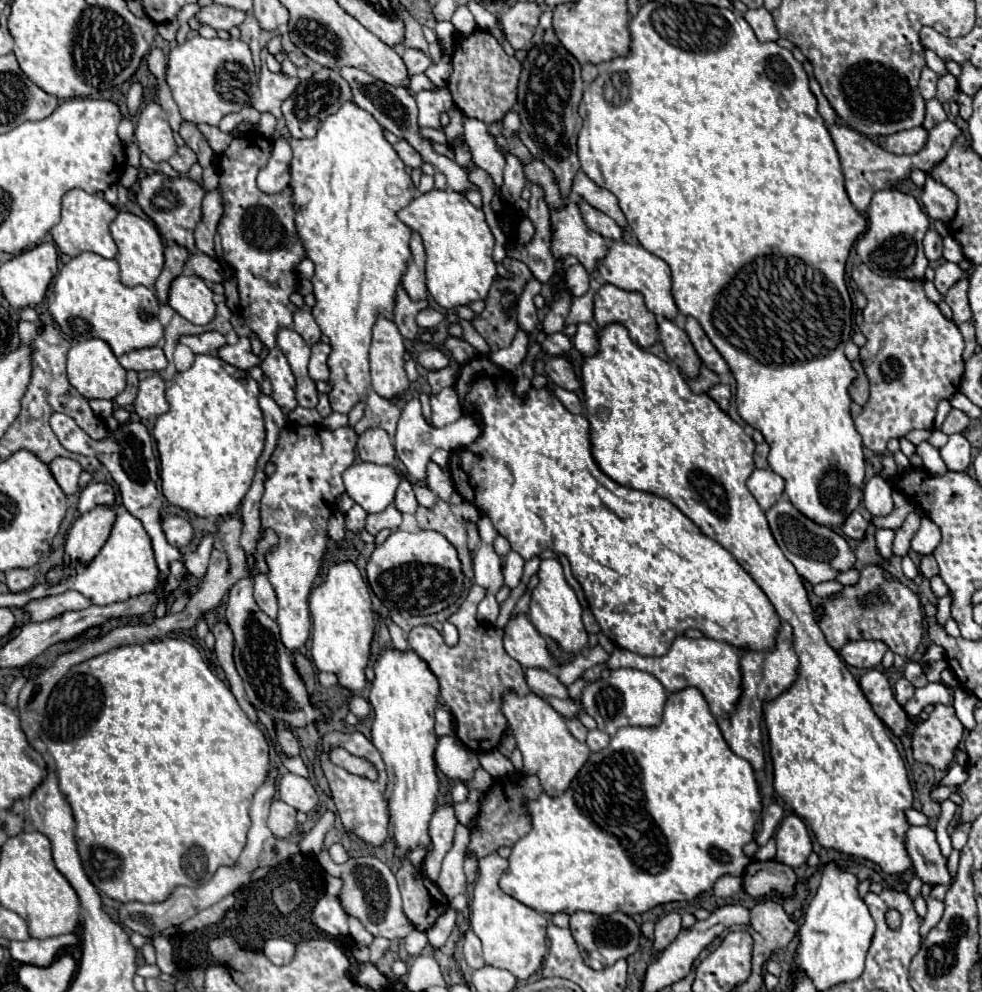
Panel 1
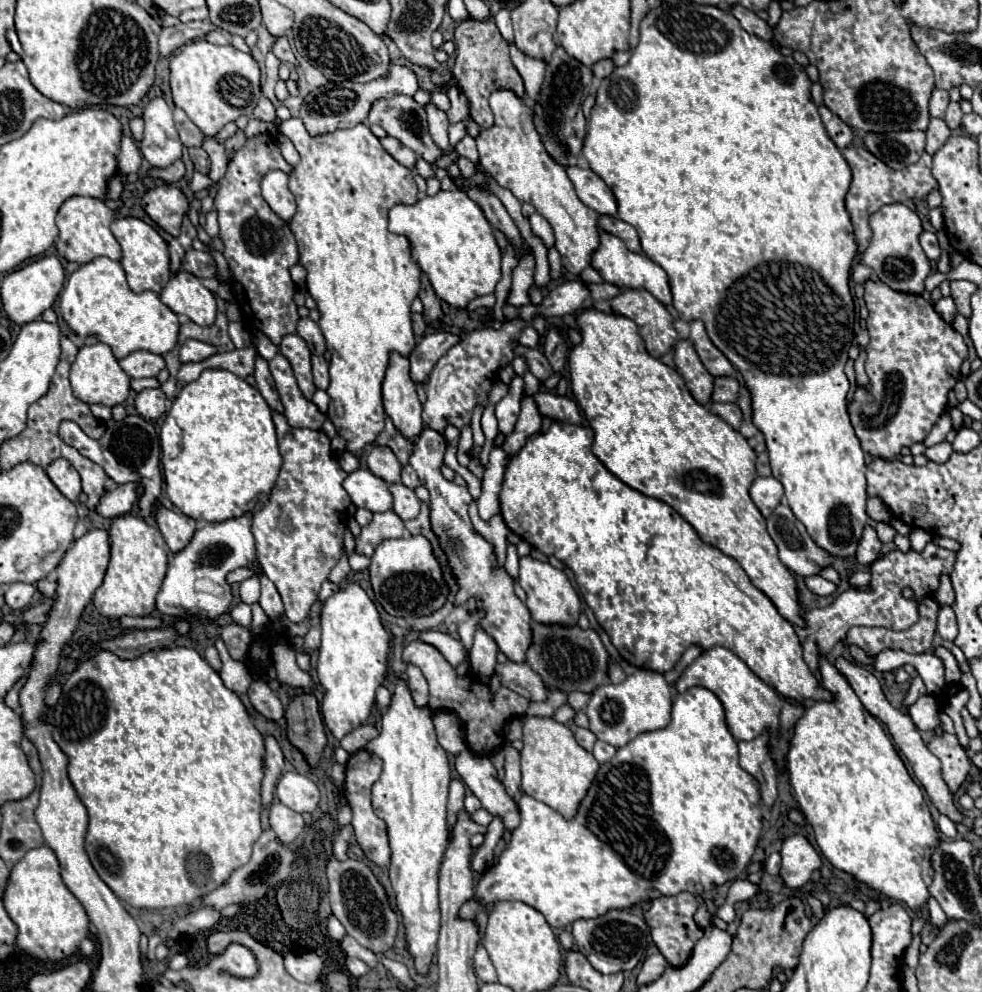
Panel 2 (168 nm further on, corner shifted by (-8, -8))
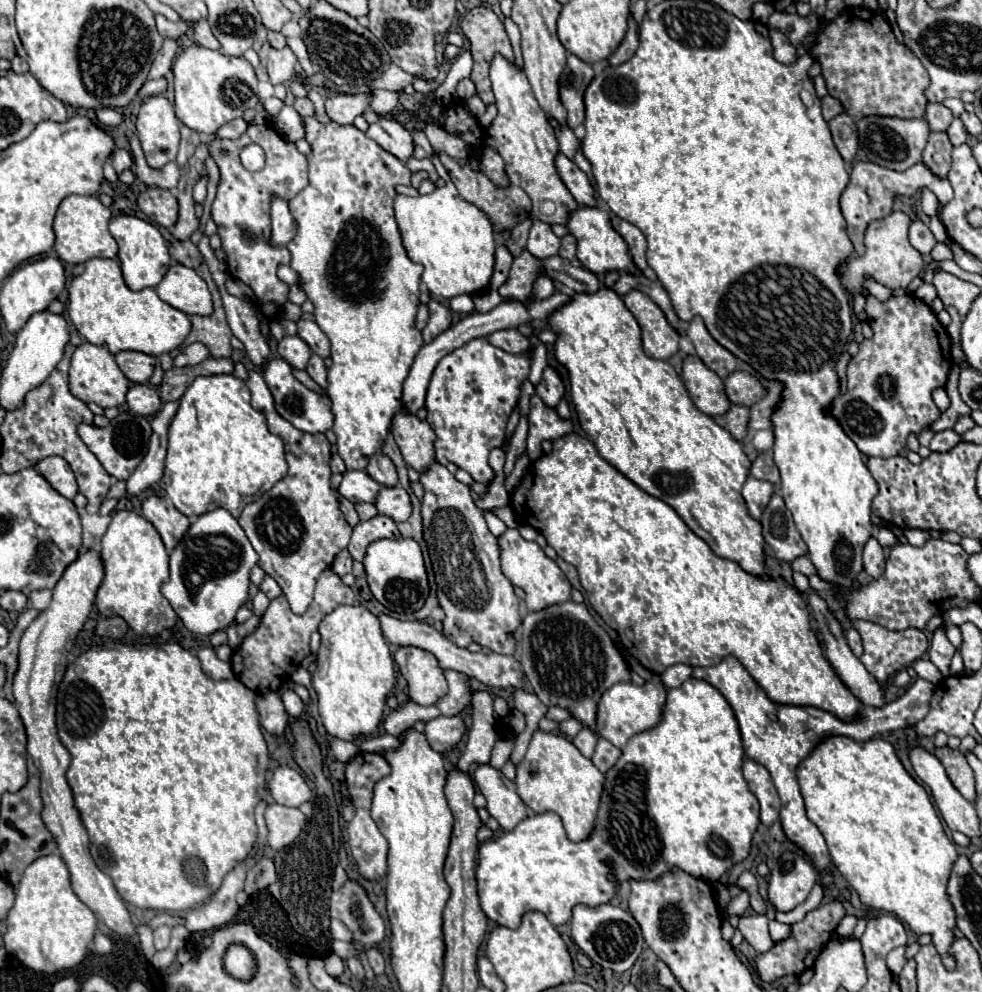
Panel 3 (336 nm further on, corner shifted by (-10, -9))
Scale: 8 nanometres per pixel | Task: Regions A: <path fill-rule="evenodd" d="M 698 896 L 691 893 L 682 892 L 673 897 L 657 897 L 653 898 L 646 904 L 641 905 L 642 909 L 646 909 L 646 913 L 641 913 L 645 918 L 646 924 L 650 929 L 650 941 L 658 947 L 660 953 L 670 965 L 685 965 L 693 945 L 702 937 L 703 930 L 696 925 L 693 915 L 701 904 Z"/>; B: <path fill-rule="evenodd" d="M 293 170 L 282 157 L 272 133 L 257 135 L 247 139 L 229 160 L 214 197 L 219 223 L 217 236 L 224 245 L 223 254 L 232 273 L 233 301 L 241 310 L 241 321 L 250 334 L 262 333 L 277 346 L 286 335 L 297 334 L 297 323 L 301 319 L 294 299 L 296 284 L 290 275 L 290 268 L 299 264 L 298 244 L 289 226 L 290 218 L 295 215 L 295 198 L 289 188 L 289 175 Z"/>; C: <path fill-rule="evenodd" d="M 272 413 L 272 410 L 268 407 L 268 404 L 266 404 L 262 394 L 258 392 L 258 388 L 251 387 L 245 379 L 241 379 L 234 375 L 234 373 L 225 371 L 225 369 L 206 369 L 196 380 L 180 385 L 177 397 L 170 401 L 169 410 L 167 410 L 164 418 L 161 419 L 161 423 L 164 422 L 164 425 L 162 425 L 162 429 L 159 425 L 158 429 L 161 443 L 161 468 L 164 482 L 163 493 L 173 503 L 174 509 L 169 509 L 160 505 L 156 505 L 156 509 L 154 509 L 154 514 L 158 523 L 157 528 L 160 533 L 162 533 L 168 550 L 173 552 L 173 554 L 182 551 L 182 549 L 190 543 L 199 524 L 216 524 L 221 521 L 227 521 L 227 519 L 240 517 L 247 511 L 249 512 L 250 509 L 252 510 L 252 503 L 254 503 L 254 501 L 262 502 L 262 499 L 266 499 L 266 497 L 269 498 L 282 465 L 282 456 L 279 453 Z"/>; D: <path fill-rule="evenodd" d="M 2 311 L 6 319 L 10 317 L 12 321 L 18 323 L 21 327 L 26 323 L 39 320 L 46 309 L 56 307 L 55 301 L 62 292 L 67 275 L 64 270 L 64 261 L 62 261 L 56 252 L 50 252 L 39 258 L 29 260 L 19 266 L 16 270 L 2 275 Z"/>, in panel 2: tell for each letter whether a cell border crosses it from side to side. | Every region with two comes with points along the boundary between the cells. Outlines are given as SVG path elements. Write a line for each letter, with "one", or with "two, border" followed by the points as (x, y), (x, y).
A: one
B: two, border (288, 175), (283, 170), (273, 168), (260, 181), (260, 194), (265, 202), (288, 222)
C: two, border (174, 509), (193, 518), (198, 524)
D: one

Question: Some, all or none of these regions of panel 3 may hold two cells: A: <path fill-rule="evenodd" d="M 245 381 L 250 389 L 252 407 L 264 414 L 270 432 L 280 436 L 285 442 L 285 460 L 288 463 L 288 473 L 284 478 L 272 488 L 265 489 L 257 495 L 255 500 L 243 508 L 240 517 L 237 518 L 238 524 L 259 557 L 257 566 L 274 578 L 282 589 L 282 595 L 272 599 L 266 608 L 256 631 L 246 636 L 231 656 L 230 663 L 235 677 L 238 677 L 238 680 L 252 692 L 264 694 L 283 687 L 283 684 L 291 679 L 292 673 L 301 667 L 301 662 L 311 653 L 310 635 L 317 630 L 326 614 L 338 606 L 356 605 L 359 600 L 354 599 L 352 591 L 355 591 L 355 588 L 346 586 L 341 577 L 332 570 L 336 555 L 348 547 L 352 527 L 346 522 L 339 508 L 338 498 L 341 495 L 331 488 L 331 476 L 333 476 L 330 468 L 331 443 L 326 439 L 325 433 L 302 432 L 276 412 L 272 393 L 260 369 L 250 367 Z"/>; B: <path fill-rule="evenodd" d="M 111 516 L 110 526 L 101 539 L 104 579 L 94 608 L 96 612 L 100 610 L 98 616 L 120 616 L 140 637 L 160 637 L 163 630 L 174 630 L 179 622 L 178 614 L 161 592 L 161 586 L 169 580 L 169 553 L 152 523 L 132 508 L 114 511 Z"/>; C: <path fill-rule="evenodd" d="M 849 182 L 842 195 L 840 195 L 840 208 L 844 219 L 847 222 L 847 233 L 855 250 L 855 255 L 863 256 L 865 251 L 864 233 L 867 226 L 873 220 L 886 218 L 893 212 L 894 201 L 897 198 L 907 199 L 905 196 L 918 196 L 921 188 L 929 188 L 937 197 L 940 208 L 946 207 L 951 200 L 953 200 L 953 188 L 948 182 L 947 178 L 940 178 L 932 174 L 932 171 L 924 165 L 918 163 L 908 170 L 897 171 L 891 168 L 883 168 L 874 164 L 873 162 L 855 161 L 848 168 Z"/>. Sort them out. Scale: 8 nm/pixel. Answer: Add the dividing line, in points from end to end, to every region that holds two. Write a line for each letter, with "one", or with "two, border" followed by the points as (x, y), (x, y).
A: two, border (331, 567), (327, 567), (317, 577), (312, 600), (301, 614), (291, 611), (283, 592)
B: one
C: one

